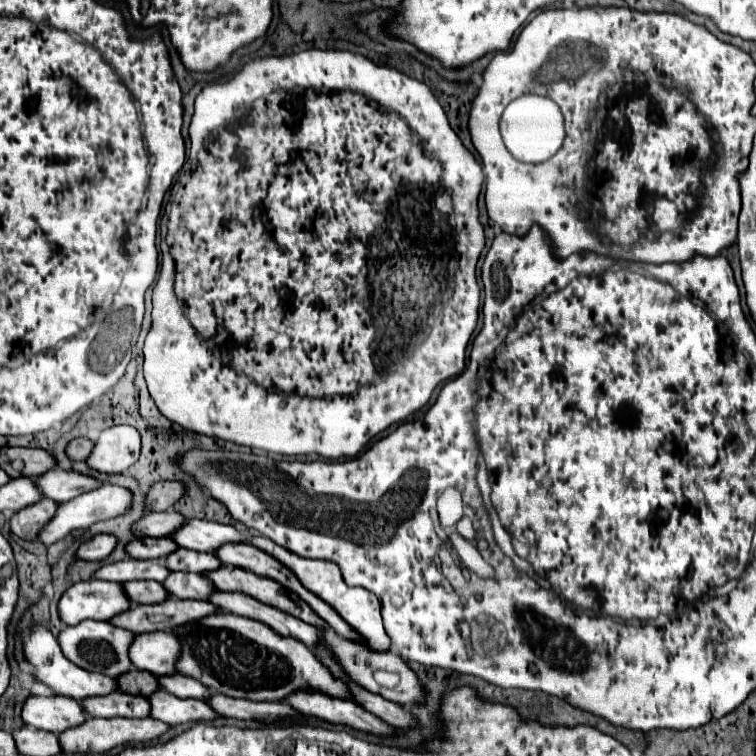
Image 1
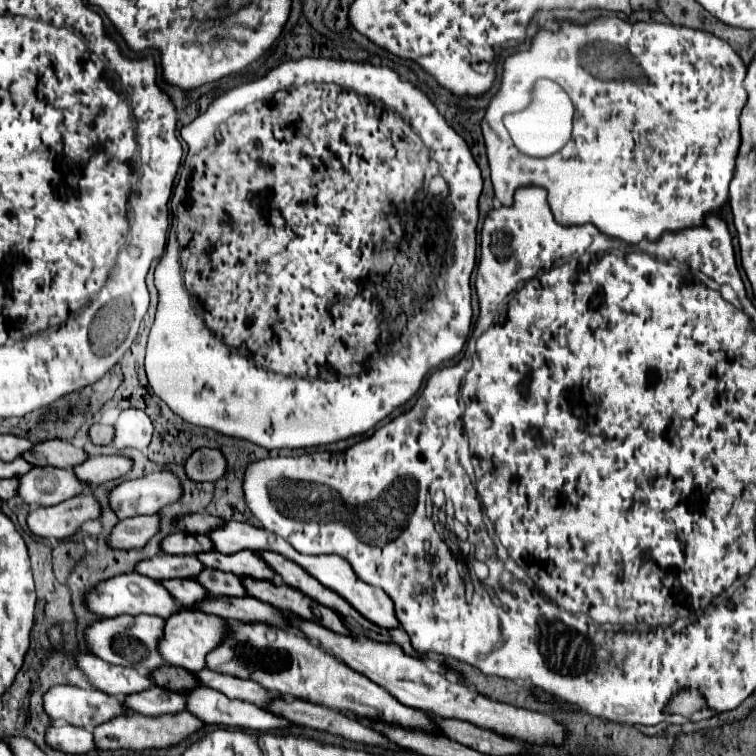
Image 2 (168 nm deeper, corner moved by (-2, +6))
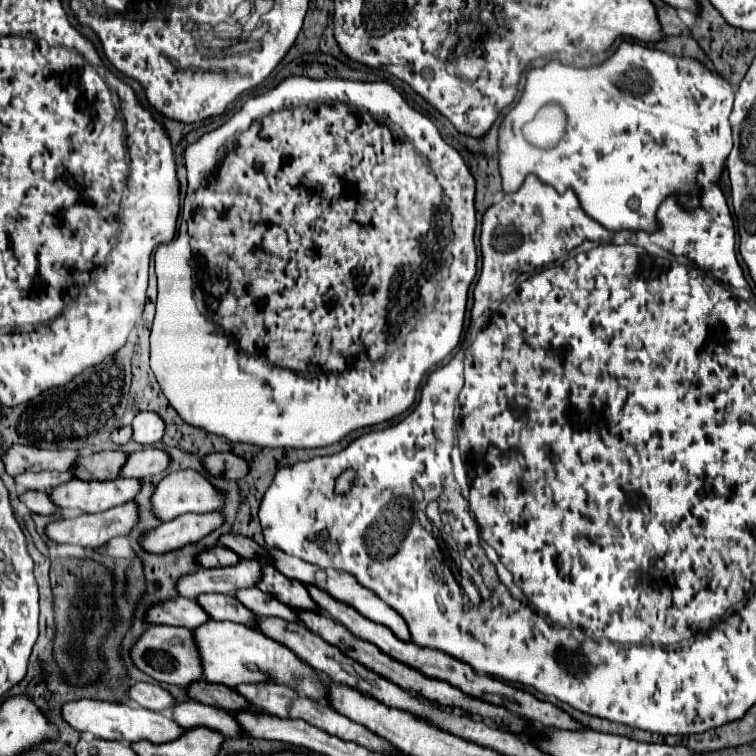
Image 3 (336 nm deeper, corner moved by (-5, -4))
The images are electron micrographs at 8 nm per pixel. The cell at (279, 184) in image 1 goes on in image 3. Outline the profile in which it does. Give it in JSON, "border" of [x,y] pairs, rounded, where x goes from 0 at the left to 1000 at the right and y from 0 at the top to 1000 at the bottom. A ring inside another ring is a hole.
{"border":[[[385,99],[385,102],[380,102],[380,104],[377,104],[377,107],[372,107],[372,110],[369,110],[369,112],[366,112],[366,115],[364,115],[364,118],[358,118],[358,120],[353,120],[353,123],[348,123],[348,126],[340,126],[340,127],[339,127],[339,128],[332,128],[332,130],[329,130],[329,131],[327,131],[327,134],[324,134],[324,136],[321,136],[321,142],[319,142],[319,144],[316,144],[316,147],[313,147],[313,149],[311,149],[311,152],[308,152],[308,155],[306,155],[306,157],[303,157],[303,160],[300,160],[300,163],[295,163],[295,165],[292,165],[292,168],[287,168],[287,171],[282,171],[282,173],[276,173],[276,176],[274,176],[274,179],[269,179],[269,181],[263,181],[263,184],[261,184],[261,187],[258,187],[258,189],[253,189],[253,192],[250,192],[250,194],[247,194],[247,196],[246,196],[246,197],[245,197],[245,221],[246,221],[246,226],[247,226],[247,239],[249,239],[249,245],[247,245],[247,254],[246,254],[246,261],[245,261],[245,265],[243,265],[243,269],[242,269],[242,274],[241,274],[241,279],[239,279],[239,284],[241,284],[241,286],[239,286],[239,291],[241,291],[241,292],[242,292],[242,294],[241,294],[241,300],[242,300],[242,302],[238,302],[238,303],[241,303],[241,304],[239,304],[239,306],[242,306],[242,303],[245,303],[245,304],[243,304],[243,306],[245,306],[245,307],[238,307],[238,308],[239,308],[239,313],[234,313],[234,316],[229,316],[229,319],[226,319],[226,321],[221,321],[221,324],[213,324],[213,327],[210,327],[210,332],[208,332],[208,340],[210,340],[210,343],[208,343],[208,348],[205,348],[205,361],[208,361],[208,374],[210,374],[210,393],[208,393],[208,414],[205,414],[205,425],[202,425],[202,438],[200,438],[200,488],[202,488],[202,496],[205,496],[205,501],[208,501],[208,507],[210,507],[210,512],[213,512],[213,520],[216,520],[216,522],[218,522],[218,525],[221,525],[221,530],[224,530],[224,533],[226,533],[226,538],[229,538],[229,541],[231,541],[231,544],[234,544],[234,546],[237,546],[237,552],[239,552],[239,554],[242,554],[242,557],[245,557],[245,560],[250,560],[250,562],[255,562],[255,565],[263,565],[263,567],[271,567],[271,570],[274,570],[274,573],[282,573],[282,575],[290,575],[290,578],[298,578],[298,581],[303,581],[303,583],[308,583],[308,586],[329,586],[329,589],[340,589],[340,591],[361,591],[361,594],[364,594],[364,591],[372,591],[372,594],[417,594],[417,591],[433,591],[433,589],[440,589],[440,586],[448,586],[448,583],[451,583],[451,581],[454,581],[454,578],[456,578],[456,575],[462,575],[462,573],[464,573],[464,570],[472,570],[472,567],[483,567],[483,565],[493,565],[493,562],[501,562],[501,560],[509,560],[509,557],[517,557],[517,554],[520,554],[520,552],[528,552],[528,549],[530,549],[530,546],[536,546],[536,544],[538,544],[538,541],[541,541],[541,538],[544,538],[544,536],[546,536],[546,533],[549,533],[549,522],[552,522],[552,515],[554,515],[554,507],[557,507],[557,501],[560,501],[560,496],[562,496],[562,493],[565,493],[565,491],[570,491],[570,488],[573,488],[573,485],[575,485],[575,483],[581,483],[581,480],[583,480],[583,478],[586,478],[586,475],[589,475],[589,472],[594,472],[594,470],[597,470],[597,467],[599,467],[599,464],[602,464],[602,462],[604,462],[604,459],[607,459],[607,456],[610,456],[610,448],[612,448],[612,438],[615,438],[615,403],[618,403],[618,388],[620,388],[620,377],[623,377],[623,372],[626,372],[626,366],[628,366],[628,364],[631,364],[631,329],[628,329],[628,300],[631,300],[631,290],[628,290],[628,274],[626,274],[626,269],[628,269],[628,237],[626,237],[626,231],[623,231],[623,229],[620,229],[620,224],[618,224],[618,218],[615,218],[615,213],[612,213],[612,208],[610,208],[610,205],[607,205],[607,200],[604,200],[604,197],[602,197],[602,194],[599,194],[599,193],[598,193],[598,192],[594,192],[594,189],[589,189],[589,184],[586,184],[586,181],[583,181],[583,176],[581,176],[581,171],[578,171],[578,168],[577,168],[577,167],[575,167],[575,164],[574,164],[574,163],[573,163],[573,160],[571,160],[571,159],[570,159],[570,157],[569,157],[569,156],[567,156],[567,153],[563,153],[563,152],[562,152],[562,151],[561,151],[561,149],[560,149],[560,148],[557,148],[557,147],[553,147],[553,146],[552,146],[552,144],[548,144],[548,143],[546,143],[546,142],[545,142],[545,140],[544,140],[544,139],[541,139],[541,138],[540,138],[540,136],[538,136],[538,134],[537,134],[537,132],[536,132],[536,131],[534,131],[534,130],[533,130],[533,127],[532,127],[532,124],[530,124],[530,123],[529,123],[529,122],[528,122],[528,120],[526,120],[526,119],[524,119],[524,118],[522,118],[522,116],[521,116],[521,115],[520,115],[520,114],[519,114],[519,111],[517,111],[517,110],[513,110],[513,108],[512,108],[512,107],[493,107],[493,110],[491,110],[491,107],[462,107],[462,104],[422,104],[422,107],[419,107],[419,104],[409,104],[409,102],[398,102],[398,99]],[[406,131],[438,131],[438,134],[411,134],[411,136],[406,136]],[[440,131],[443,131],[443,134],[451,134],[451,136],[443,136],[443,134],[440,134]],[[380,136],[406,136],[406,139],[396,139],[396,142],[380,142]],[[459,136],[475,136],[475,142],[470,142],[470,139],[459,139]],[[374,142],[377,142],[377,144],[374,144]],[[369,144],[374,144],[374,147],[369,147]],[[480,144],[485,144],[485,147],[480,147]],[[358,147],[361,147],[361,149],[358,149]],[[488,147],[491,147],[491,149],[488,149]],[[353,149],[358,149],[358,152],[353,152]],[[343,152],[348,152],[348,155],[345,155],[345,157],[343,157]],[[493,152],[496,152],[496,155],[493,155]],[[337,157],[340,157],[340,160],[337,160]],[[499,157],[501,157],[501,160],[504,160],[504,163],[501,163],[501,160],[499,160]],[[335,160],[337,160],[337,163],[335,163]],[[515,160],[517,160],[517,163],[515,163]],[[329,165],[332,165],[332,168],[329,168]],[[522,165],[528,165],[528,168],[530,168],[530,171],[533,171],[533,176],[536,176],[536,179],[538,179],[538,181],[541,181],[541,184],[533,184],[533,179],[528,179],[528,168],[522,168]],[[327,168],[329,168],[329,171],[327,171]],[[324,171],[327,171],[327,173],[324,173]],[[316,173],[319,173],[319,176],[316,176]],[[306,179],[311,179],[311,184],[308,184],[308,187],[303,187],[303,189],[300,189],[300,184],[306,184]],[[295,189],[300,189],[300,192],[298,192],[298,197],[295,197]],[[544,189],[546,189],[546,192],[549,192],[549,194],[544,194]],[[287,197],[295,197],[295,200],[290,200],[290,210],[287,210]],[[549,197],[552,197],[552,200],[549,200]],[[554,202],[557,202],[557,205],[554,205]],[[560,208],[565,208],[565,210],[560,210]],[[284,210],[287,210],[287,218],[284,218]],[[565,213],[567,213],[567,216],[565,216]],[[279,221],[282,221],[282,231],[279,231]],[[573,229],[575,229],[575,231],[573,231]],[[274,231],[279,231],[279,234],[276,234],[276,237],[274,237]],[[575,234],[578,234],[578,237],[581,237],[581,239],[578,239],[578,237],[575,237]],[[581,242],[583,242],[583,247],[586,247],[586,255],[583,255],[583,253],[581,253]],[[586,266],[589,266],[589,269],[586,269]],[[589,271],[591,271],[591,274],[594,274],[594,279],[597,279],[597,284],[599,284],[599,287],[597,287],[597,295],[594,295],[594,292],[589,292]],[[246,295],[247,295],[247,298],[246,298]],[[246,299],[247,299],[247,306],[246,306]],[[243,300],[245,300],[245,302],[243,302]],[[247,308],[250,308],[250,311],[247,311]],[[250,324],[253,324],[253,329],[250,329]],[[253,335],[255,335],[255,337],[253,337]],[[254,340],[255,340],[255,345],[258,345],[258,369],[261,369],[261,382],[263,382],[263,385],[261,385],[261,388],[263,388],[263,403],[266,403],[266,406],[261,406],[261,403],[258,403],[258,398],[255,398],[255,382],[258,382],[258,369],[255,369],[255,356],[254,356],[254,353],[253,353],[253,343],[254,343]],[[279,427],[282,427],[282,430],[279,430]],[[287,433],[290,433],[290,435],[295,435],[295,440],[292,440],[292,438],[290,438],[290,435],[287,435]],[[298,443],[300,443],[300,446],[303,446],[303,448],[300,448],[300,446],[298,446]],[[313,459],[316,459],[316,462],[319,462],[319,464],[316,464],[316,462],[313,462]],[[324,464],[327,464],[327,467],[324,467]],[[343,470],[348,470],[348,475],[343,475]]]}

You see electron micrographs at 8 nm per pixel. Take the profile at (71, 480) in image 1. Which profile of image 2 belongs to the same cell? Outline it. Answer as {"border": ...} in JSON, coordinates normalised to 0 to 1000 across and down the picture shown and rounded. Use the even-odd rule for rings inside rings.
{"border":[[[130,602],[114,607],[108,615],[98,618],[101,628],[108,636],[122,636],[124,642],[135,642],[146,634],[164,631],[175,620],[177,610],[164,602]]]}

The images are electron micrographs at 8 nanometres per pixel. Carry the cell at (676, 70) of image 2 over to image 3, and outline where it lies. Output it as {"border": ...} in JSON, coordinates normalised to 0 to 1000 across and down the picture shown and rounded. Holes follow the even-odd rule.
{"border":[[[824,54],[806,78],[800,78],[798,83],[782,86],[782,89],[761,89],[761,86],[745,83],[745,81],[726,81],[718,89],[705,89],[697,97],[697,107],[694,107],[689,131],[665,155],[665,160],[660,165],[660,229],[663,229],[663,237],[665,237],[665,253],[668,255],[679,255],[679,253],[684,253],[692,245],[697,231],[708,231],[708,234],[713,234],[713,239],[734,247],[739,255],[745,255],[747,250],[758,250],[763,263],[766,263],[766,269],[769,269],[769,276],[784,292],[790,292],[792,298],[798,298],[806,306],[813,306],[813,308],[816,306],[853,306],[853,308],[864,308],[864,306],[872,303],[872,295],[866,290],[866,279],[872,276],[872,271],[880,263],[893,261],[901,274],[919,276],[919,274],[925,274],[927,242],[930,239],[951,242],[954,229],[959,224],[959,216],[962,216],[962,208],[964,208],[964,202],[970,197],[967,163],[964,163],[964,152],[967,152],[967,144],[970,144],[970,128],[972,128],[970,112],[959,102],[954,102],[948,94],[938,91],[933,83],[927,83],[922,78],[914,78],[914,75],[893,75],[888,70],[880,70],[880,67],[872,67],[872,65],[858,65],[858,62],[851,62],[845,57],[835,57],[835,54]],[[851,104],[856,104],[856,126],[851,126]],[[726,134],[737,134],[739,139],[745,139],[745,144],[750,149],[750,173],[747,173],[747,181],[745,181],[742,192],[737,192],[729,200],[713,200],[713,197],[697,192],[697,187],[689,179],[689,168],[697,160],[702,160],[710,152],[710,147]]]}

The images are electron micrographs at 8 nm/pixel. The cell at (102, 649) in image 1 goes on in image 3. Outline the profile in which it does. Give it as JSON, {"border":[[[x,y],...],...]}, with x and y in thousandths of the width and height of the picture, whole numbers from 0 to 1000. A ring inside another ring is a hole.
{"border":[[[224,827],[197,829],[184,843],[184,848],[173,856],[173,874],[187,890],[202,896],[210,903],[226,903],[226,906],[247,909],[250,903],[269,898],[253,837],[242,829],[224,829]]]}

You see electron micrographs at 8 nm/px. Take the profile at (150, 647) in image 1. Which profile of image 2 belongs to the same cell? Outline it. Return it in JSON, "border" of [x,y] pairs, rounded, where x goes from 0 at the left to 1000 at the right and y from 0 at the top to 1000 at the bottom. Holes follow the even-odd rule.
{"border":[[[243,806],[220,819],[217,843],[212,845],[212,864],[225,880],[243,882],[249,888],[265,888],[272,882],[272,866],[286,858],[291,848],[296,848],[296,837],[302,837],[299,819],[278,811],[265,811],[262,806]]]}

